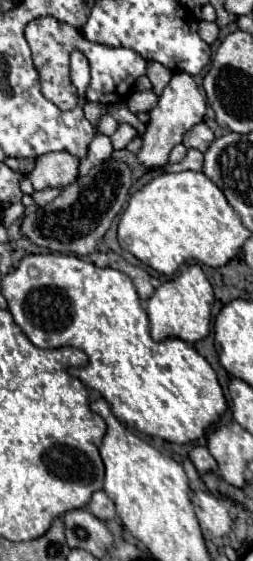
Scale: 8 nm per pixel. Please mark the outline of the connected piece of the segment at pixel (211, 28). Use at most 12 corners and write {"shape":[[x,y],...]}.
{"shape":[[199,21],[199,37],[213,45],[219,35],[215,21]]}

